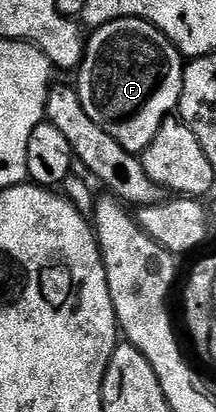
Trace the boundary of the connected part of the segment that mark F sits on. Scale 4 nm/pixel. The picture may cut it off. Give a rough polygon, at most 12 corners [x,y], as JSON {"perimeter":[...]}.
{"perimeter":[[139,17],[89,34],[88,119],[141,155],[182,94],[182,54]]}

